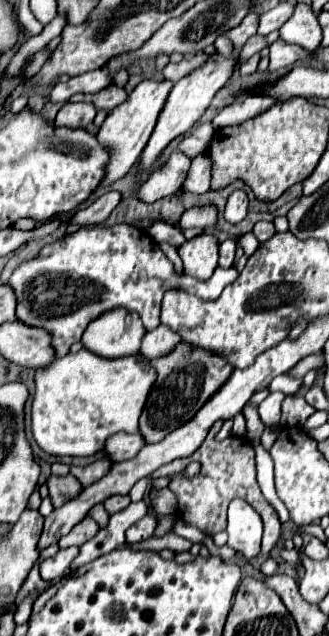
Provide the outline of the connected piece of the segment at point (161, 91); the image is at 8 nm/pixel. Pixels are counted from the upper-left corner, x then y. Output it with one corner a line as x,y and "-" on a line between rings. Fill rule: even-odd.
143,80
135,86
135,90
127,96
127,100
123,104
119,104
117,108
113,108
109,112
109,116
105,118
103,126
97,132
99,142
111,150
107,176
105,176
101,186
113,184
121,176
125,176
131,170
131,166
137,162
137,158
141,156
147,140
151,138
151,132
153,132
155,122
157,122
163,106
167,102
167,96
169,96
171,88
173,88
171,80

